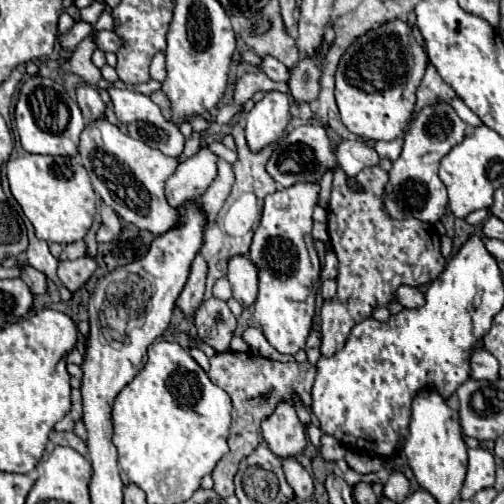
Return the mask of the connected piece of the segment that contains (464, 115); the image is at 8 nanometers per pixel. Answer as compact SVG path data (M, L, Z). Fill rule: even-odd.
M454 98L450 104L452 104L452 108L456 110L456 114L458 114L458 116L468 124L468 126L476 128L476 126L482 124L482 120L480 120L480 118L478 118L478 116L476 116L476 114L474 114L474 112L472 112L472 110L470 110L470 108L460 100L460 98Z

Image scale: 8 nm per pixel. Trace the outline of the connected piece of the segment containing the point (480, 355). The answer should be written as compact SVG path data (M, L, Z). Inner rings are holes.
M476 348L472 358L470 358L470 366L472 366L472 378L474 380L496 380L498 378L498 362L492 354L488 354L482 348Z

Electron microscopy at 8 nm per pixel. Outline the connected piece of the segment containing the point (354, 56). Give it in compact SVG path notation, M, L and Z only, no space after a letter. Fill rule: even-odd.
M386 22L378 30L360 36L342 56L336 70L336 104L344 126L364 140L394 140L400 136L410 120L410 110L416 102L416 90L426 70L426 52L412 36L406 22ZM382 50L410 50L414 66L406 84L386 86L382 80Z

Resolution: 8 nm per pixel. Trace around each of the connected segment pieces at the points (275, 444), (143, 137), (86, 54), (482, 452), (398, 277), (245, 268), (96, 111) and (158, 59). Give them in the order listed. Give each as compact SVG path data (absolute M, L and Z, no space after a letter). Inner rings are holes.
M282 402L270 418L264 420L262 426L264 440L268 448L278 456L278 458L290 458L298 456L306 448L306 430L300 424L296 410Z
M114 86L108 88L112 106L114 106L114 114L116 118L126 124L128 134L134 140L140 142L148 142L148 146L156 146L160 152L168 154L168 156L180 156L184 150L184 136L180 134L180 130L176 130L176 126L172 126L172 122L168 122L168 118L160 112L160 108L144 94L132 92L132 90L118 90Z
M92 28L92 32L78 44L78 48L72 52L72 58L64 64L66 72L74 72L78 74L84 82L96 84L102 76L100 76L100 68L96 68L92 64L92 52L96 48L96 28Z
M486 448L468 450L468 474L460 496L472 498L476 492L494 486L494 456Z
M380 166L364 168L356 182L364 186L364 192L352 192L342 180L342 170L334 172L332 196L328 202L328 234L338 256L338 294L322 306L322 346L324 356L332 356L342 350L350 330L366 320L376 306L388 306L396 300L400 284L426 286L444 270L444 258L440 254L440 236L432 224L424 224L416 218L392 220L384 214L380 194L388 184L388 174Z
M236 256L228 262L228 280L232 284L232 296L244 308L254 304L258 278L256 278L256 266L252 266L252 262L248 262L246 256Z
M82 86L82 88L78 88L76 102L78 102L80 110L82 110L82 116L88 122L96 122L96 120L104 118L106 104L104 104L104 100L100 98L100 94L98 94L98 90L94 86Z
M158 52L150 64L150 78L162 82L164 80L164 54Z

